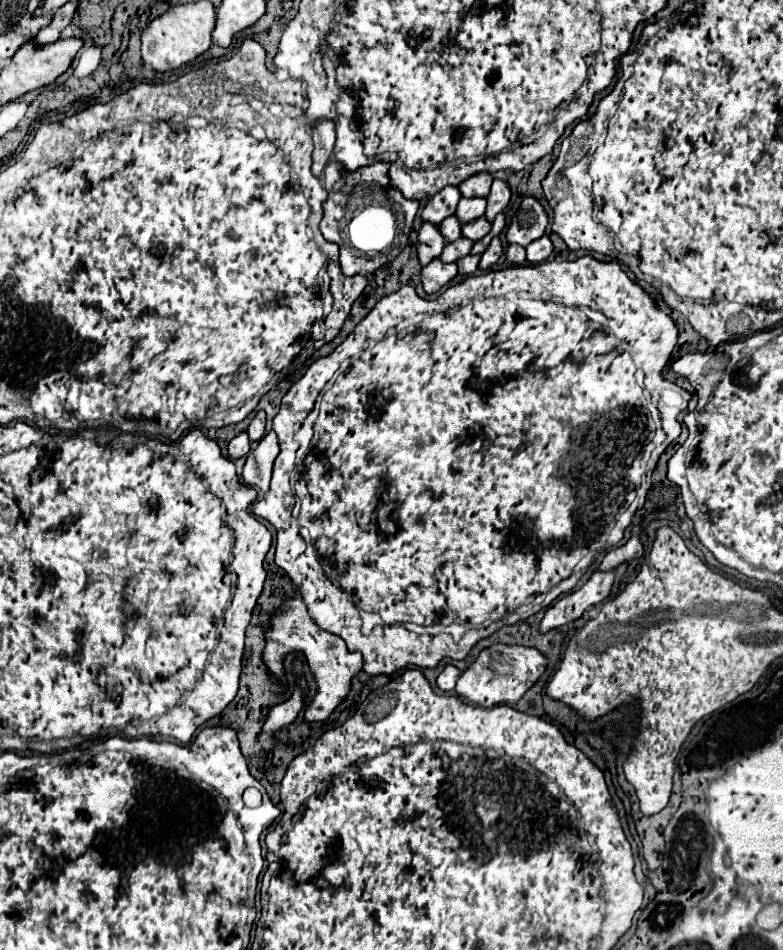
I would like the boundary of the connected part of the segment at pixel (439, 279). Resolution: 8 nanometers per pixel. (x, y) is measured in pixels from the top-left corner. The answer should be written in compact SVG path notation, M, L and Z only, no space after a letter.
M436 258L432 260L432 264L422 268L422 274L420 274L422 288L426 294L436 294L444 286L448 286L456 274L458 274L456 264L440 264L440 260Z

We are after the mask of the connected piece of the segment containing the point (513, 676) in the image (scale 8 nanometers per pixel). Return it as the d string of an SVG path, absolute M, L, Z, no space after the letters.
M494 644L480 652L476 662L462 672L462 676L456 682L456 694L466 698L468 702L474 702L478 706L496 706L496 704L512 704L518 702L526 690L544 674L548 660L536 650L526 646L506 646L506 644Z

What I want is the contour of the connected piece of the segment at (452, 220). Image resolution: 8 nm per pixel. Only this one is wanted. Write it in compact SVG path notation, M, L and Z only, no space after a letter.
M450 216L446 218L442 224L440 224L440 234L446 242L454 242L460 238L460 222L456 216Z

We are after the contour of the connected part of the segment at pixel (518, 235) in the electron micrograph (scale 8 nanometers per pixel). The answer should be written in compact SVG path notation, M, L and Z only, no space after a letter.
M528 196L522 200L520 208L512 216L512 220L508 224L506 240L508 240L508 244L528 246L530 242L544 236L546 224L548 224L548 216L546 216L544 208L540 206L540 202L536 198Z

